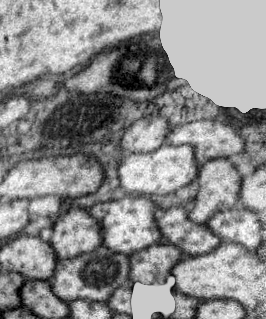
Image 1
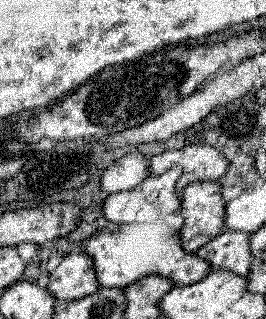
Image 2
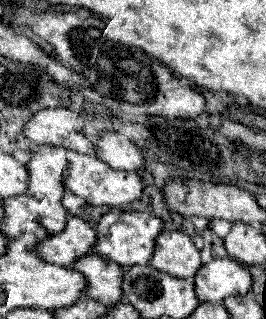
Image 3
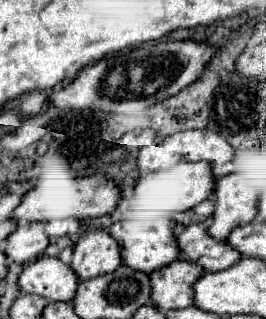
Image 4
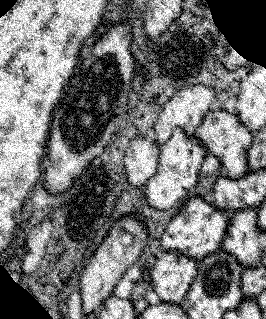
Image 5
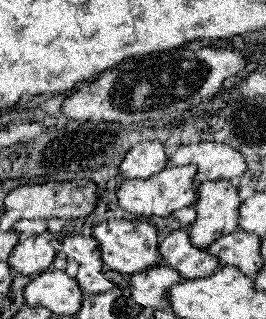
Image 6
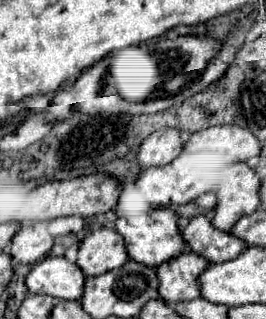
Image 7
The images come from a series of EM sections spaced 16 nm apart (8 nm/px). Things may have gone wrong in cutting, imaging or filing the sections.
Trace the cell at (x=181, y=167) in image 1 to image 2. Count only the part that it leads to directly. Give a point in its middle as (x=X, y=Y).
(x=157, y=197)

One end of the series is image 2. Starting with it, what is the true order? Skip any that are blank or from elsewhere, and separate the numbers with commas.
2, 3, 6, 5, 7, 4, 1

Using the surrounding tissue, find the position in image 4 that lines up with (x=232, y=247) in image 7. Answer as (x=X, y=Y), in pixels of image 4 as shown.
(x=225, y=258)

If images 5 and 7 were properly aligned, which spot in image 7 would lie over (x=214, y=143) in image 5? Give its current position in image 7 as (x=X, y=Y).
(x=222, y=188)

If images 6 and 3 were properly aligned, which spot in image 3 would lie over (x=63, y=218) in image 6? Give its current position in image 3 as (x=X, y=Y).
(x=193, y=215)

